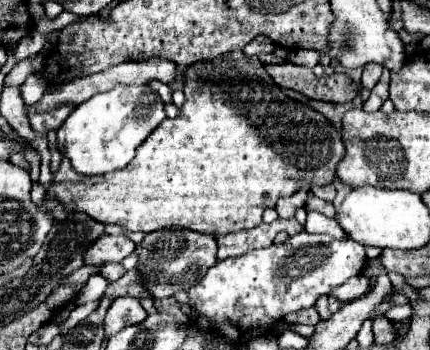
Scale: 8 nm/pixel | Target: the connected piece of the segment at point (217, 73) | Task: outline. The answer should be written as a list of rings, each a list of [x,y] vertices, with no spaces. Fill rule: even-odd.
[[[230,52],[230,54],[222,54],[216,60],[210,60],[206,64],[192,64],[188,66],[186,74],[184,74],[184,94],[186,94],[186,102],[184,106],[180,106],[178,116],[176,118],[166,118],[150,136],[146,142],[142,142],[142,148],[138,148],[136,158],[118,172],[106,174],[106,176],[82,176],[78,172],[74,172],[70,160],[62,154],[62,162],[58,166],[58,170],[54,172],[54,178],[46,190],[46,196],[54,196],[62,206],[74,204],[78,212],[90,214],[96,222],[102,224],[118,224],[124,226],[126,230],[140,230],[140,232],[154,232],[160,228],[170,228],[170,226],[178,226],[178,228],[188,228],[188,230],[196,230],[196,232],[204,232],[204,234],[230,234],[230,232],[238,232],[238,230],[246,230],[246,228],[254,228],[262,222],[262,212],[266,208],[274,208],[278,198],[284,196],[292,196],[294,192],[298,192],[300,188],[318,184],[324,186],[328,182],[332,182],[332,178],[336,176],[336,166],[344,156],[344,144],[340,138],[340,132],[334,130],[334,126],[316,110],[312,110],[310,106],[296,102],[292,98],[288,98],[286,94],[282,94],[282,90],[276,86],[276,82],[268,76],[268,72],[262,68],[260,60],[256,56],[246,56],[244,52]]]

